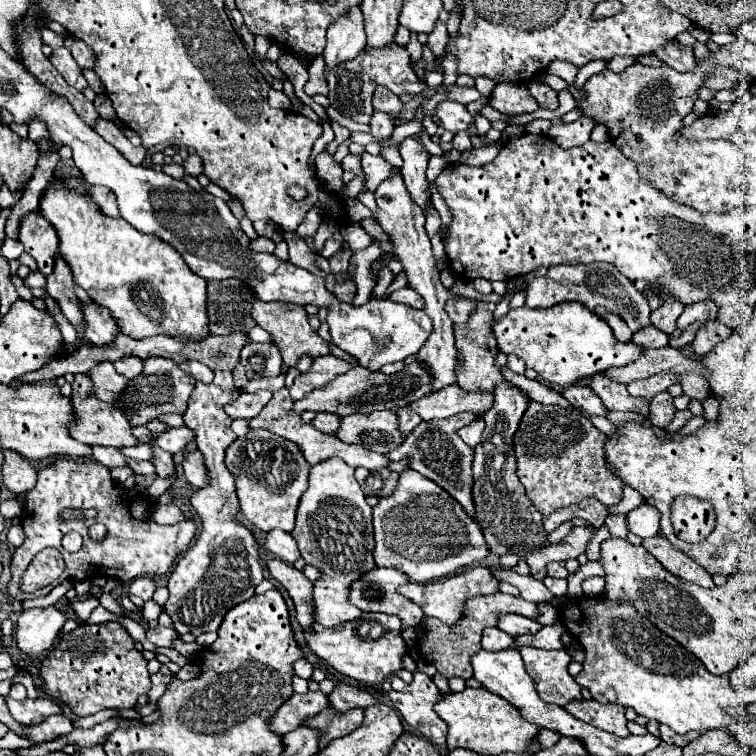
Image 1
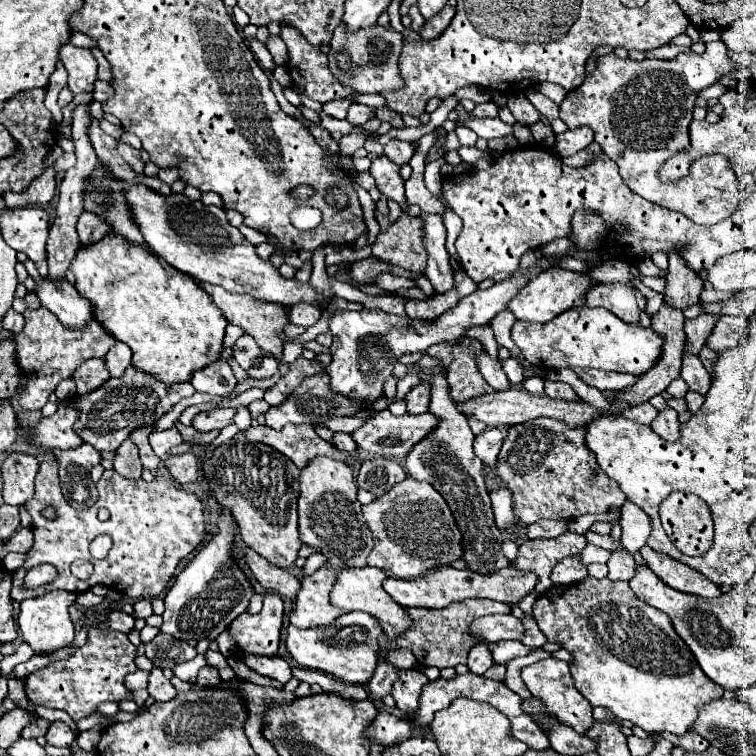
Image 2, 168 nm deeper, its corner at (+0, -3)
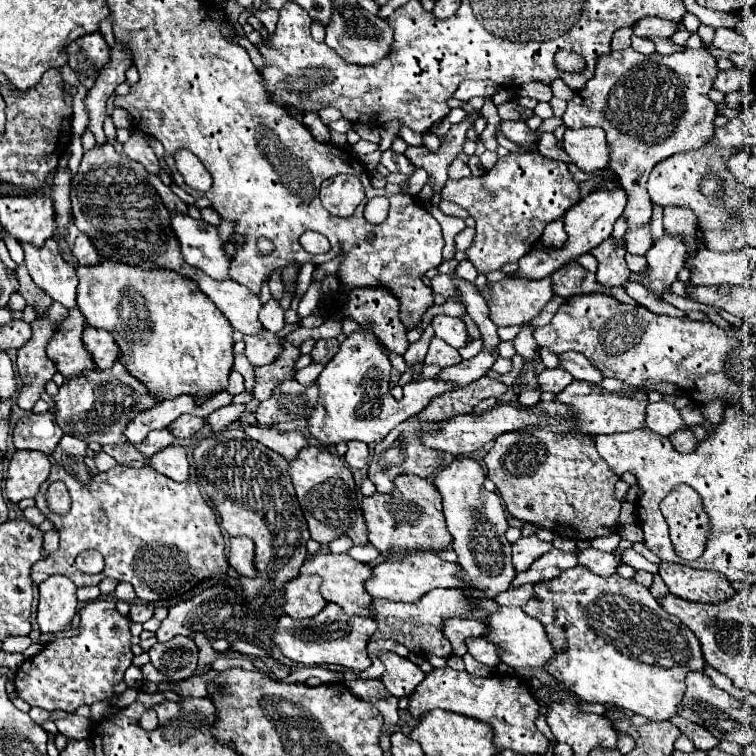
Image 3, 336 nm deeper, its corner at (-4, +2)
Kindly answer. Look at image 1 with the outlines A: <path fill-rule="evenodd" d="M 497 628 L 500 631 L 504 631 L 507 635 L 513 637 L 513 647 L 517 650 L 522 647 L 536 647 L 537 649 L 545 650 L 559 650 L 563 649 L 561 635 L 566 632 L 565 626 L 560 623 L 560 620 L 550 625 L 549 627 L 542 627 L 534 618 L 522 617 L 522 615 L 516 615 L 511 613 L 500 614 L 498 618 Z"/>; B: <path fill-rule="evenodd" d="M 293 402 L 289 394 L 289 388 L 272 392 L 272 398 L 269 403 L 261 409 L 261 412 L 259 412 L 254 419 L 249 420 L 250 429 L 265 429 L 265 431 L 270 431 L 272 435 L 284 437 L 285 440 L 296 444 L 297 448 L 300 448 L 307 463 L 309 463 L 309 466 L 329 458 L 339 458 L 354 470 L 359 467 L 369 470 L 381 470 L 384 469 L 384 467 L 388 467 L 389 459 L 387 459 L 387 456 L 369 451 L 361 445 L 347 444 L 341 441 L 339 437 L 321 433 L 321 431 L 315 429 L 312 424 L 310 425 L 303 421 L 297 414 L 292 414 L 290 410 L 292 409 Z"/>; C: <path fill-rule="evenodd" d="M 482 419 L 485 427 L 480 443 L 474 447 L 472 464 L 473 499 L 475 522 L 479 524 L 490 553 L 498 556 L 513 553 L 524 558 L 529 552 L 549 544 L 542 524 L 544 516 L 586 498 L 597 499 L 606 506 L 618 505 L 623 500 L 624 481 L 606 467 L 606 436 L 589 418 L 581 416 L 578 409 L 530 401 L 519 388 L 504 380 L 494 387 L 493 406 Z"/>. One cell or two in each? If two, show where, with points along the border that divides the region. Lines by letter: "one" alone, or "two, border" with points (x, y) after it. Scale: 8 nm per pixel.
A: two, border (542, 628), (533, 633), (518, 634), (514, 638)
B: one
C: two, border (530, 401), (511, 439), (516, 461), (515, 473), (526, 498), (544, 515)

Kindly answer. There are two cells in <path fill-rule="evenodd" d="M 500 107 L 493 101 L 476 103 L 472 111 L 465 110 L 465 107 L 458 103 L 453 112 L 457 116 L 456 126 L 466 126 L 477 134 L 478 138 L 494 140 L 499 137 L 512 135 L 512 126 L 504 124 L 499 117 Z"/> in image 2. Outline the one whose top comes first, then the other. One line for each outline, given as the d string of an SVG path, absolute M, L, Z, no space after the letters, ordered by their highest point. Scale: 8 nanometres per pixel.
M493 101L476 103L475 109L470 111L476 118L498 118L500 107Z
M461 103L455 105L452 111L455 112L455 116L457 116L457 120L454 121L455 125L466 126L473 130L478 138L494 140L499 137L512 135L512 126L504 124L499 117L476 118L470 114L470 111L465 110L465 107Z

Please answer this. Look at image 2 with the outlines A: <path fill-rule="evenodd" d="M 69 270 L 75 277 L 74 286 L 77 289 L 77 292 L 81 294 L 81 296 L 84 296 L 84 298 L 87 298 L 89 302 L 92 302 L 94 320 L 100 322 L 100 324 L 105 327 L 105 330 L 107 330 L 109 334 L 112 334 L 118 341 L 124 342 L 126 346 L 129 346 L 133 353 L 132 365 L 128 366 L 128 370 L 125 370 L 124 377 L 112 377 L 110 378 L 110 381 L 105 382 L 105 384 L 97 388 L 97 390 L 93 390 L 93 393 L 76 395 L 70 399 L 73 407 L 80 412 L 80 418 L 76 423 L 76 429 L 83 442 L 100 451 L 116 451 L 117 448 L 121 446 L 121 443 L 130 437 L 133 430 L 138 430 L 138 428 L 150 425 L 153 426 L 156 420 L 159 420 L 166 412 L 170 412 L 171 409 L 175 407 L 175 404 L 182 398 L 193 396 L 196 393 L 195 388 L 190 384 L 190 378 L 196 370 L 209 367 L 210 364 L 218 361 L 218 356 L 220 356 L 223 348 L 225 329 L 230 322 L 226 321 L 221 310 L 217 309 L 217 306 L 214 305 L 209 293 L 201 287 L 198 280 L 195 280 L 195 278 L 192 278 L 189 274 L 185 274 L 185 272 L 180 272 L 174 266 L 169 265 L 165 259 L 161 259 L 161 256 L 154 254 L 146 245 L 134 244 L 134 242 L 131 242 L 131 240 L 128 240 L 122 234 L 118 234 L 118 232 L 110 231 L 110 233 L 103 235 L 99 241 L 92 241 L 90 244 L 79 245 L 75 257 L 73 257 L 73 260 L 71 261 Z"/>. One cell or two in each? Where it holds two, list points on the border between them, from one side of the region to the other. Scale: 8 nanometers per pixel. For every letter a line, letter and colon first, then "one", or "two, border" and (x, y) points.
A: two, border (132, 365), (168, 383), (189, 381)

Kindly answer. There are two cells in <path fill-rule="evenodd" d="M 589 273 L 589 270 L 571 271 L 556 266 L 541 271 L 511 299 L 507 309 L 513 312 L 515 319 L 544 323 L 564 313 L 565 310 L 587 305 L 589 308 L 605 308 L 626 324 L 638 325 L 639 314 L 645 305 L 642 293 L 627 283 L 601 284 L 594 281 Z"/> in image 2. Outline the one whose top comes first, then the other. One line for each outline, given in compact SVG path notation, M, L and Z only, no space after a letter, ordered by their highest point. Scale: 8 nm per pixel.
M552 267L541 271L532 278L522 290L511 299L507 309L513 312L515 319L528 322L549 322L565 310L585 305L588 290L600 283L591 278L590 271L571 271L561 267Z
M600 283L588 290L585 305L605 308L626 324L638 325L645 304L642 293L632 285Z

